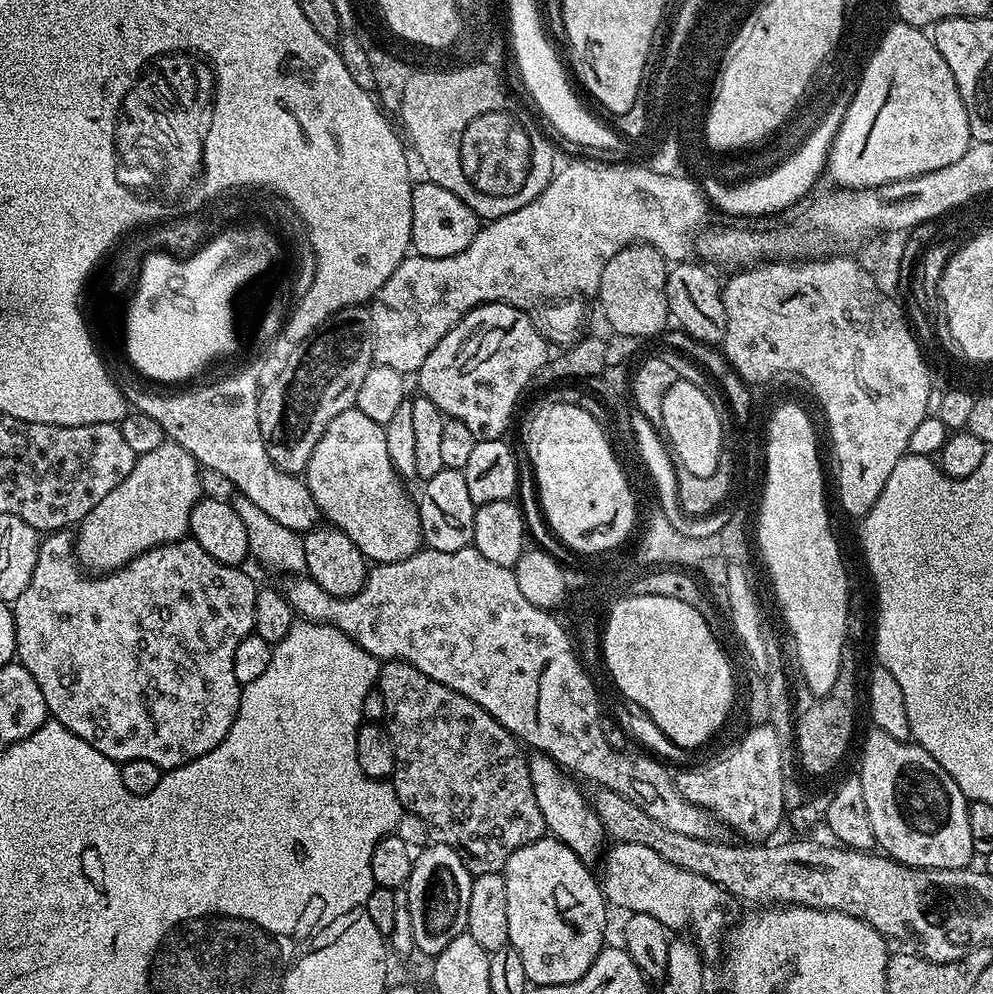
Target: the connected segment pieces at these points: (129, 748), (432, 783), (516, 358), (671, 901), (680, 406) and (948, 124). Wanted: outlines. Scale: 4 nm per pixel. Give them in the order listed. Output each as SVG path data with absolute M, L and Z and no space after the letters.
M61 530L45 535L40 541L38 562L34 562L30 586L26 586L26 590L22 590L22 594L18 594L11 605L16 627L15 659L26 670L30 670L34 682L38 682L38 690L42 690L42 698L46 698L49 717L66 726L66 730L78 734L78 738L90 742L90 746L106 754L106 758L117 762L145 760L154 762L154 766L161 770L181 768L202 758L202 754L210 754L214 746L221 744L240 709L242 686L238 678L234 678L234 650L238 650L238 642L242 642L242 638L253 635L254 602L258 591L258 584L244 570L243 567L223 564L210 558L210 554L206 554L206 550L202 550L196 540L185 538L152 548L117 572L85 574L76 559L71 531Z
M386 660L381 663L378 691L382 694L386 727L390 738L394 742L396 768L392 771L390 777L392 789L398 794L400 805L403 806L404 811L418 814L418 818L422 818L422 822L426 822L429 833L439 843L453 848L458 854L458 858L462 858L468 872L472 873L473 876L503 872L504 864L510 858L510 854L514 854L514 850L518 850L535 840L545 839L546 825L542 818L542 810L538 810L538 798L534 798L534 786L530 782L529 757L520 753L520 748L522 749L521 741L504 729L485 708L478 706L473 700L466 698L461 692L457 692L455 688L447 684L434 682L429 676L422 674L422 670L406 663L405 660Z
M483 304L467 312L449 330L446 338L442 338L442 342L426 354L426 362L422 362L418 373L419 395L430 398L430 402L434 402L445 417L462 422L462 426L474 434L476 441L505 439L524 387L535 381L540 367L550 359L548 347L550 344L544 333L534 327L530 317L522 310L509 304Z
M613 843L603 857L603 864L602 891L605 901L613 909L625 908L628 914L650 914L650 918L668 930L688 928L695 920L700 920L696 924L694 940L701 953L719 950L720 935L728 924L730 903L730 897L724 889L690 870L682 870L682 866L674 866L674 862L666 862L666 858L662 858L662 854L654 854L650 846Z
M678 379L668 390L662 401L662 432L672 452L677 452L682 463L698 478L706 478L718 470L719 454L723 449L722 423L714 403L698 386Z
M889 23L885 27L883 33L887 39L884 40L883 48L880 48L880 52L876 53L872 65L861 71L860 81L857 84L859 96L857 96L852 106L846 110L845 118L838 127L837 136L829 148L826 176L833 180L833 185L836 188L881 188L882 185L890 182L909 180L927 172L942 170L944 166L950 166L952 162L958 162L958 158L962 158L962 154L966 154L966 150L973 143L970 134L970 122L966 118L966 106L962 102L962 94L958 94L958 82L954 82L954 74L950 74L950 66L946 66L946 58L942 58L942 54L938 54L936 45L933 44L931 35L927 31L916 28L913 24L895 23Z

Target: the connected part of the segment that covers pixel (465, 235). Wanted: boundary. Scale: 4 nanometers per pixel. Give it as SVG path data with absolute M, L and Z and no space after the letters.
M431 182L413 183L412 186L412 243L415 255L426 258L446 258L458 254L470 246L476 233L482 227L481 217L477 216L458 194L442 190L442 186Z

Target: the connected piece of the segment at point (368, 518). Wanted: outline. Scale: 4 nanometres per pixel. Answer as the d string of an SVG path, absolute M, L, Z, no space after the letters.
M347 408L338 414L338 418L334 418L334 422L330 422L330 426L326 426L326 434L318 438L318 446L314 446L314 454L310 454L306 469L306 483L314 502L320 508L321 517L331 527L345 532L364 559L376 564L405 560L407 556L420 551L424 538L420 509L417 501L408 497L408 492L404 489L405 481L391 464L384 430L385 425L374 422L374 418L366 418L360 408Z

